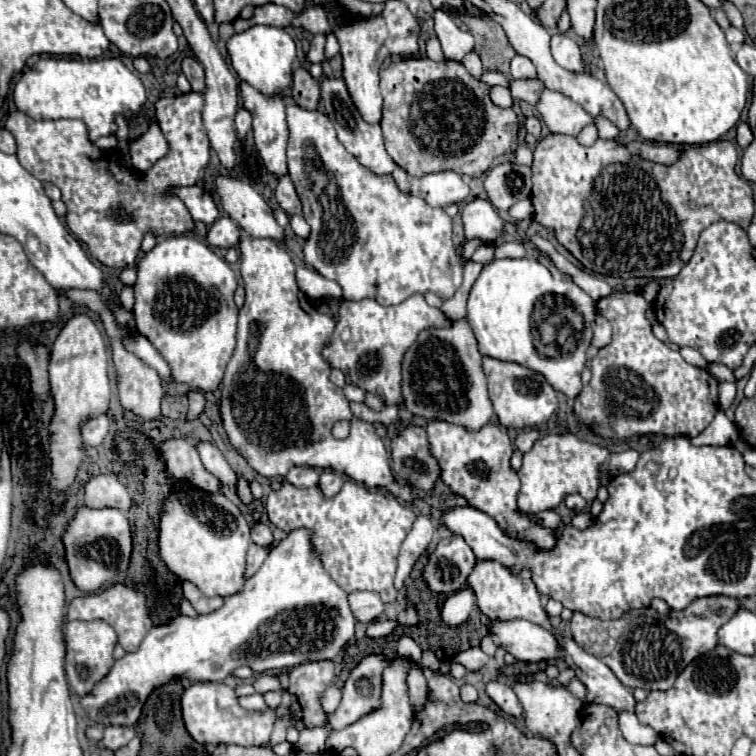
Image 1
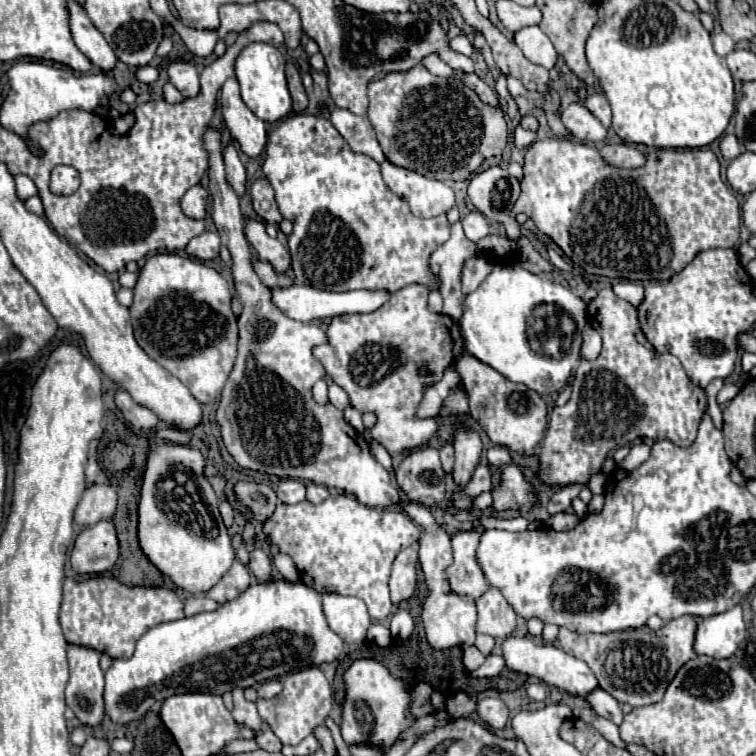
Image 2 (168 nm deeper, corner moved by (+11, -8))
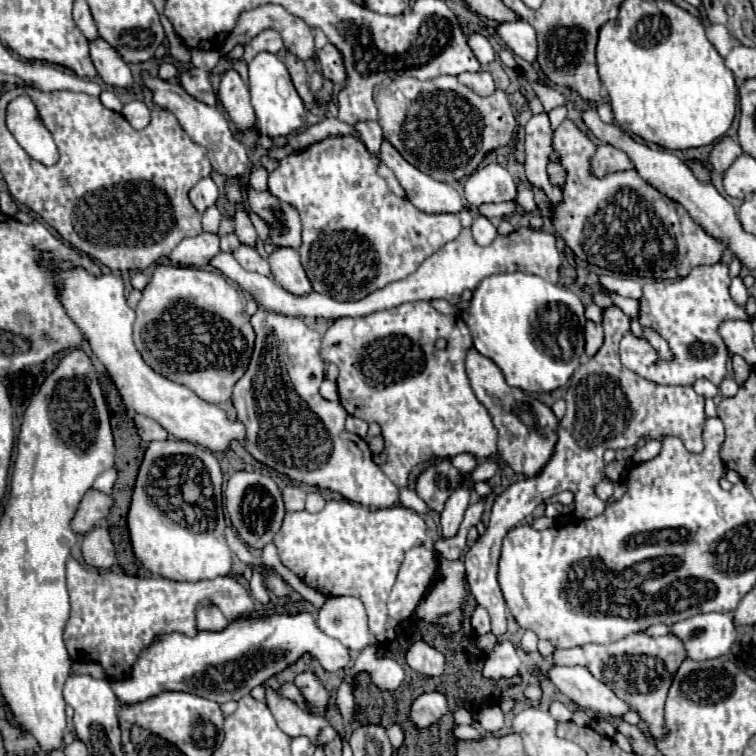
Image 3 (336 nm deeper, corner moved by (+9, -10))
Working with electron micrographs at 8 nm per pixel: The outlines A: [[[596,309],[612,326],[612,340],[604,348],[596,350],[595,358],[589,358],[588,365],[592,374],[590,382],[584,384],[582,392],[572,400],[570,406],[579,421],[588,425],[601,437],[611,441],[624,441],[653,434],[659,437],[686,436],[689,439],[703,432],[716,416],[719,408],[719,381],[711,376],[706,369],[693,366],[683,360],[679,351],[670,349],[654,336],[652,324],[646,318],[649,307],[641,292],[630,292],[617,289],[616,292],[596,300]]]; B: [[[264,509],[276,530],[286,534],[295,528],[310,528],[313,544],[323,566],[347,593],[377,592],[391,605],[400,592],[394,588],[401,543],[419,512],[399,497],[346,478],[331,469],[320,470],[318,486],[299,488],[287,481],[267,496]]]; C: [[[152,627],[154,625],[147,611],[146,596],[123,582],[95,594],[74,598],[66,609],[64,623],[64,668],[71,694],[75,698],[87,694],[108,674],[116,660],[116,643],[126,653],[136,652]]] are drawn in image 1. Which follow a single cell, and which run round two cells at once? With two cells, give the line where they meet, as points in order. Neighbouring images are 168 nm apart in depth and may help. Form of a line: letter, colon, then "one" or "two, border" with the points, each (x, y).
A: one
B: two, border (346, 478), (338, 492), (330, 497), (325, 496), (318, 488), (318, 485)
C: two, border (65, 620), (102, 619), (112, 627), (118, 642)

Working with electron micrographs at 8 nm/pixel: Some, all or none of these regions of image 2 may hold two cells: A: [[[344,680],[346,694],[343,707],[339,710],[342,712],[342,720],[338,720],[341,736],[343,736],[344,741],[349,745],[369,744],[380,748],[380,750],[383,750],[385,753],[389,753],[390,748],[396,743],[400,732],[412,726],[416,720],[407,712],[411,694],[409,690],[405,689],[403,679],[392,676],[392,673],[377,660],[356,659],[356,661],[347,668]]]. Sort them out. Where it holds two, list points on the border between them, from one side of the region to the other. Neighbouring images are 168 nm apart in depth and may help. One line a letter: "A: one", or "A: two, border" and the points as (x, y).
A: one

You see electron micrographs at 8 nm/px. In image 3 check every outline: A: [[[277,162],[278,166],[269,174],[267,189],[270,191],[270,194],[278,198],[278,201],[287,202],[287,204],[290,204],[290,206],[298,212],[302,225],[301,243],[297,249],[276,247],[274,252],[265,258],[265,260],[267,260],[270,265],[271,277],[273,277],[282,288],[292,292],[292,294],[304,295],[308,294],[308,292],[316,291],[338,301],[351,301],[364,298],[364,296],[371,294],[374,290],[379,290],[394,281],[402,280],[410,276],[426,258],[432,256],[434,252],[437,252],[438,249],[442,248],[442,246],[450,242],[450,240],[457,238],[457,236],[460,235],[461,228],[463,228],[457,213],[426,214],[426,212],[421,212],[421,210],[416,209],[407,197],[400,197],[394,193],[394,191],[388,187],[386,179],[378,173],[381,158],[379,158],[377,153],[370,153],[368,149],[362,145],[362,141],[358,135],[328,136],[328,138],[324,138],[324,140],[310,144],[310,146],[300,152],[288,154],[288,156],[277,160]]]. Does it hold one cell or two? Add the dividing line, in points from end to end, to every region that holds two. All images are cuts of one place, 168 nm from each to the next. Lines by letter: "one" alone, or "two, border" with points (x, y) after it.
A: two, border (297, 249), (296, 251), (305, 276), (313, 290)

